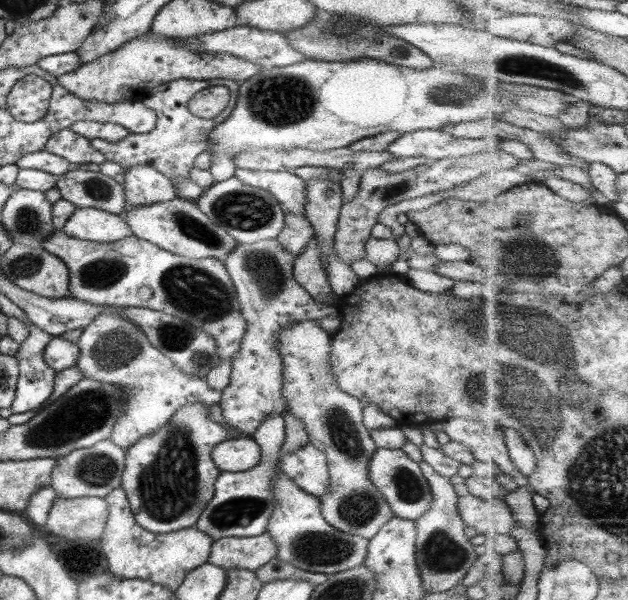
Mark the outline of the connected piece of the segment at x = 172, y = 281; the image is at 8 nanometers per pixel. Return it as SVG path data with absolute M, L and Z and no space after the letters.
M54 230L49 238L41 241L39 247L58 257L67 266L68 290L71 298L93 305L138 307L161 311L177 318L179 322L184 321L195 329L208 333L208 336L213 338L219 361L204 378L211 389L215 391L225 389L231 373L231 358L241 345L241 338L246 332L246 321L241 315L234 285L222 261L213 257L189 259L173 255L133 235L111 243L97 243L67 237L61 230Z

